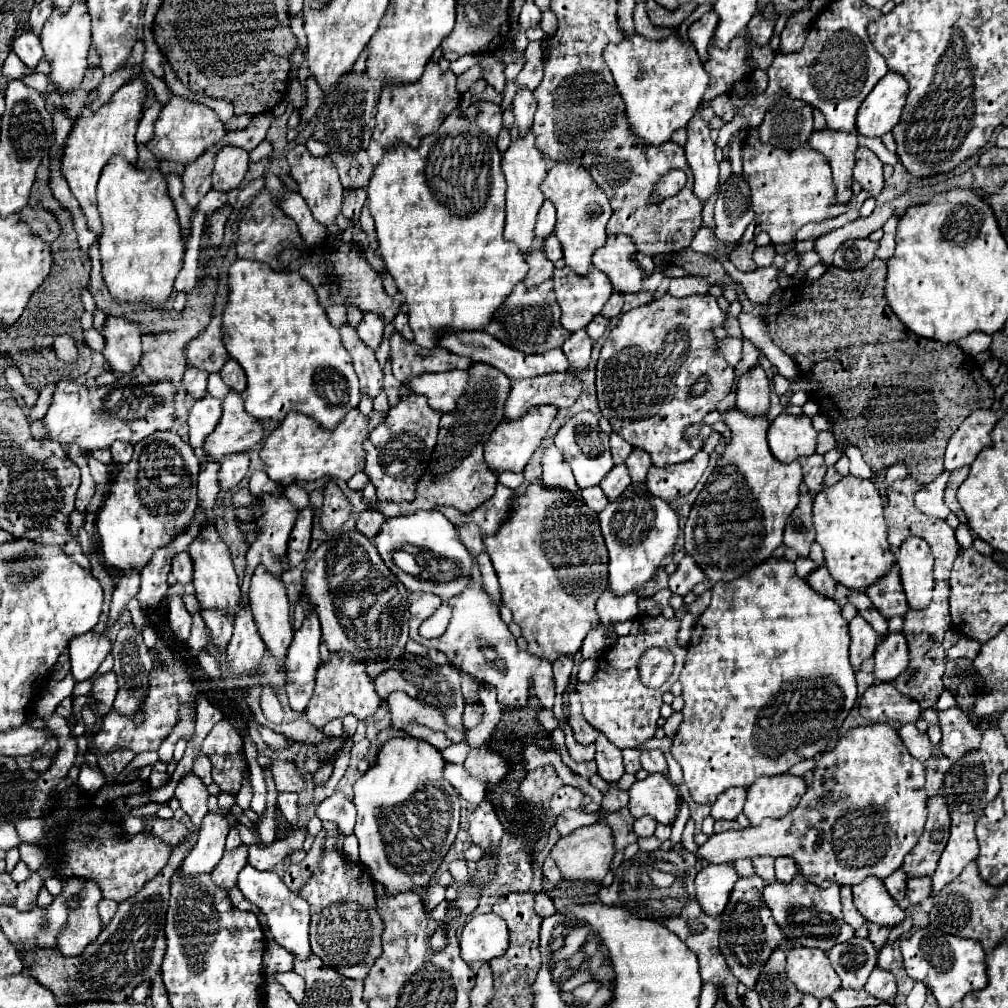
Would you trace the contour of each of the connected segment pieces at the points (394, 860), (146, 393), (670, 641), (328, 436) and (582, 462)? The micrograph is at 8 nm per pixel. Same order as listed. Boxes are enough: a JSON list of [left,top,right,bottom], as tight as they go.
[[353,736,459,894],[43,366,177,450],[575,614,687,748],[261,408,369,486],[555,412,613,490]]

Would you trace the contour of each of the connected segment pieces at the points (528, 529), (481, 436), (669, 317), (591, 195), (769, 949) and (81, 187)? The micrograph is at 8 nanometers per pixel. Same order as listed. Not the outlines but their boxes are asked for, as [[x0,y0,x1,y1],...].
[[483,482,609,662],[393,362,511,516],[597,294,733,466],[541,162,611,276],[719,876,787,988],[61,78,147,234]]

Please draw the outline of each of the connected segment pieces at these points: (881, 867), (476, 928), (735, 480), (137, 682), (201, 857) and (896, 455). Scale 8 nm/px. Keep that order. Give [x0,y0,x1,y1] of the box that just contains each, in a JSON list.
[[697,724,927,888],[461,914,509,962],[683,406,803,584],[111,622,153,716],[181,812,231,876],[673,248,995,484]]

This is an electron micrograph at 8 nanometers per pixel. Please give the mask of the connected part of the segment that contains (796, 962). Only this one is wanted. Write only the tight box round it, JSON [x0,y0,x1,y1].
[787,948,841,998]

